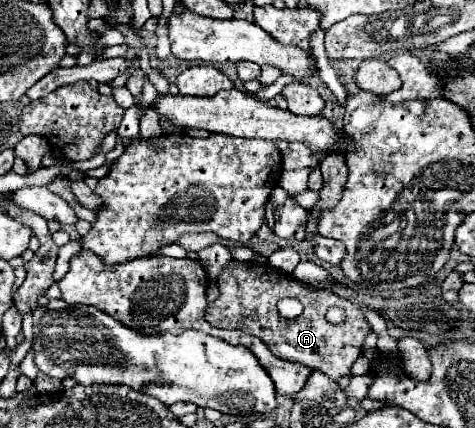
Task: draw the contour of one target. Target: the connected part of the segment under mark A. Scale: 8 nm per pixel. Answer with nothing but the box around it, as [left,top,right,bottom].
[207,260,371,380]

